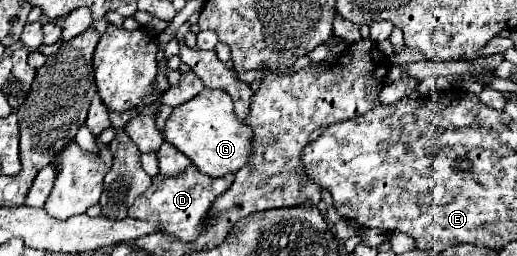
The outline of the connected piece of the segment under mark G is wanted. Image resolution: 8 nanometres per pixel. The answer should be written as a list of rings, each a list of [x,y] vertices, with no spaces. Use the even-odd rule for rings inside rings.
[[[205,88],[193,100],[173,110],[165,124],[165,140],[189,156],[199,172],[207,176],[225,176],[227,172],[237,172],[249,162],[253,128],[235,116],[233,100],[227,92]]]

